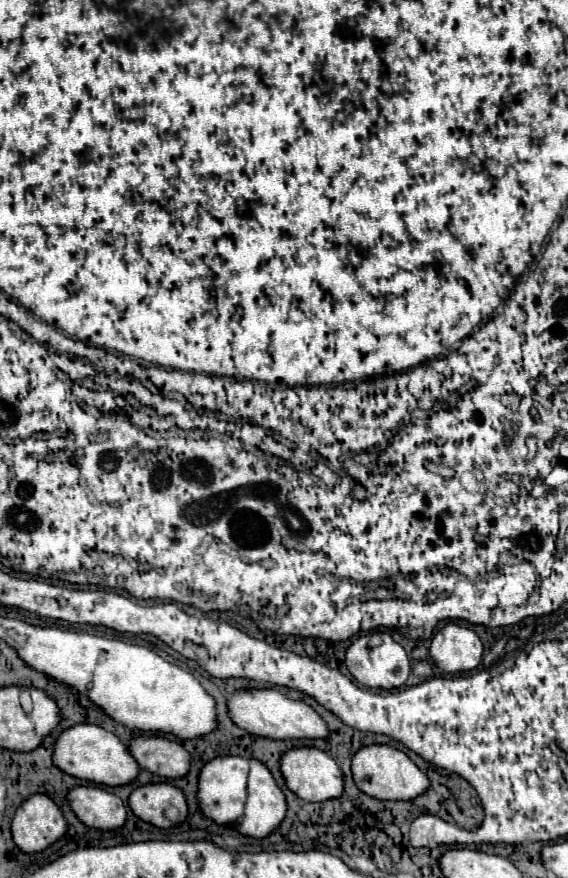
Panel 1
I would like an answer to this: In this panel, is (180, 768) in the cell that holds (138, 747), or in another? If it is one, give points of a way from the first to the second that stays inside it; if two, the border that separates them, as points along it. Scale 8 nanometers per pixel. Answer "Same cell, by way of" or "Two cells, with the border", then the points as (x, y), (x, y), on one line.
Same cell, by way of (161, 746)

